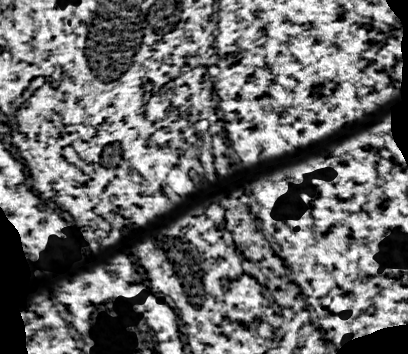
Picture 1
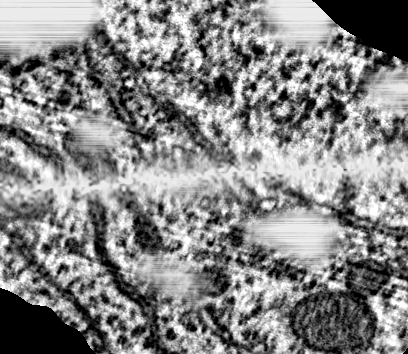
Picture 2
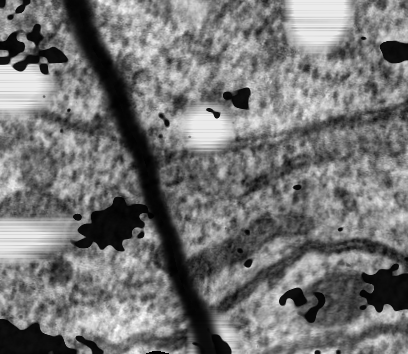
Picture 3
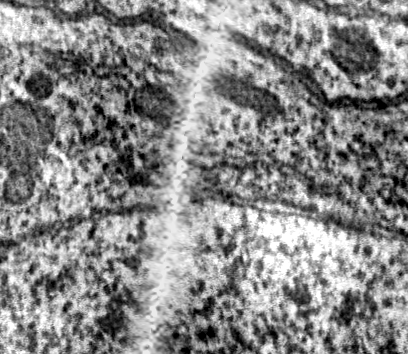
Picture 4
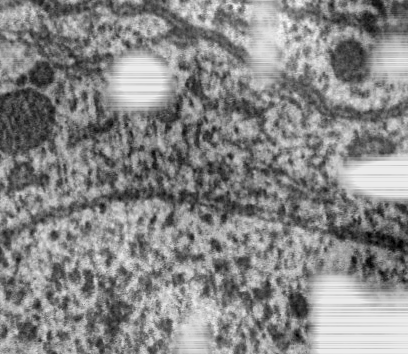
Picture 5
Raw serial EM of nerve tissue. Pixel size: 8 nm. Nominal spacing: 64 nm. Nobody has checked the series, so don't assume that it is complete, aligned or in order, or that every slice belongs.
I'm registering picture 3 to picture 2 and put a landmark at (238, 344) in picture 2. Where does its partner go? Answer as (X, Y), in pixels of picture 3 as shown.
(108, 294)

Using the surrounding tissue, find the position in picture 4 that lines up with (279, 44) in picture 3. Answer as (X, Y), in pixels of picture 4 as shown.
(293, 304)

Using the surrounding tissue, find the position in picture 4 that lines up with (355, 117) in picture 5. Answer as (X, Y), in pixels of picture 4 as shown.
(357, 106)

